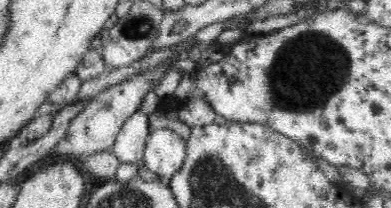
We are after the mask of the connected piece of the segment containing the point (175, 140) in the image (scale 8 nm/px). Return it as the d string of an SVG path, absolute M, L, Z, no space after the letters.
M169 128L153 130L145 142L144 166L160 178L170 180L181 168L187 156L185 152L185 140L179 134Z

